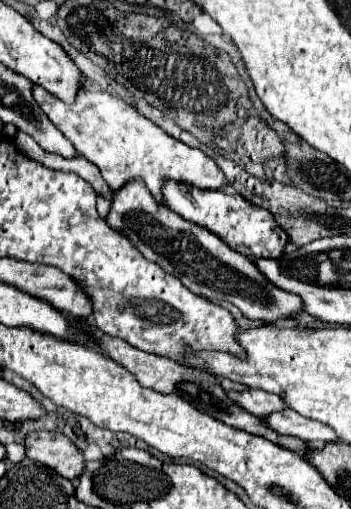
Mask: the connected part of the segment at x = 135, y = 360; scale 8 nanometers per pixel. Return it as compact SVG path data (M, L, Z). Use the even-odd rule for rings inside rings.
M78 321L78 327L86 329L90 335L94 335L94 337L100 341L100 349L102 349L106 355L110 355L116 363L124 365L130 373L134 373L142 387L150 387L150 389L154 389L154 391L158 391L158 393L176 393L176 395L180 395L182 399L186 399L190 405L194 405L196 409L200 409L200 411L204 411L204 413L208 413L208 415L212 415L212 417L216 417L216 419L228 423L230 427L242 429L242 431L252 433L252 435L260 435L260 437L264 437L264 439L268 439L268 441L272 441L272 443L276 443L276 445L280 445L280 447L284 447L284 449L290 449L290 451L294 451L294 453L298 453L298 455L302 455L302 457L306 457L306 451L314 449L314 447L312 447L310 443L306 443L304 439L296 439L296 437L292 437L292 435L280 435L280 433L272 431L272 429L264 423L264 419L260 419L260 417L250 415L248 411L244 411L236 401L232 401L232 399L226 395L226 391L220 387L218 377L208 375L208 373L202 373L202 371L198 371L198 369L182 367L182 365L178 365L178 363L174 363L172 359L166 359L166 357L140 351L140 349L128 345L128 343L122 341L122 339L114 339L114 337L104 335L102 331L96 331L96 329L86 327L84 321Z

